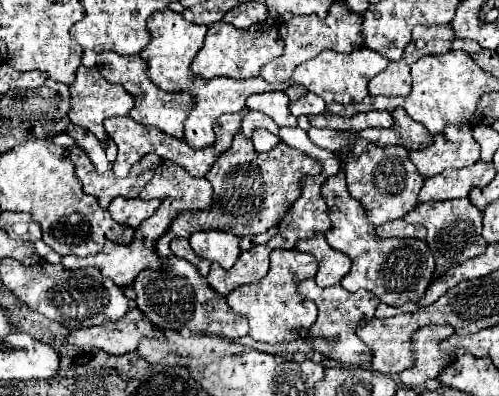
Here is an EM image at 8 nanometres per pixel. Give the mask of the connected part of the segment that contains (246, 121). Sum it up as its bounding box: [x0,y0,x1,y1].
[241,111,279,137]

